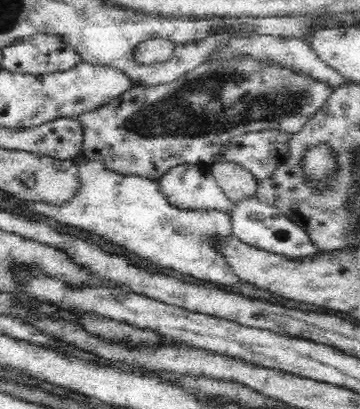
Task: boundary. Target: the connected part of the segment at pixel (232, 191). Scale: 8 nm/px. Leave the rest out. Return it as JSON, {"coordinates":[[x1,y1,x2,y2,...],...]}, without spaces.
{"coordinates":[[219,163,212,165,211,171,218,186,233,203,242,200,242,198,250,198,257,192,259,181,242,165]]}

